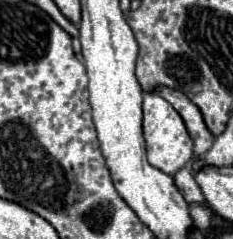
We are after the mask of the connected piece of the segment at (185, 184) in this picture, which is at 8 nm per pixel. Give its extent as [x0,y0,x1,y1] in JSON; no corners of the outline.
[173,162,205,204]

